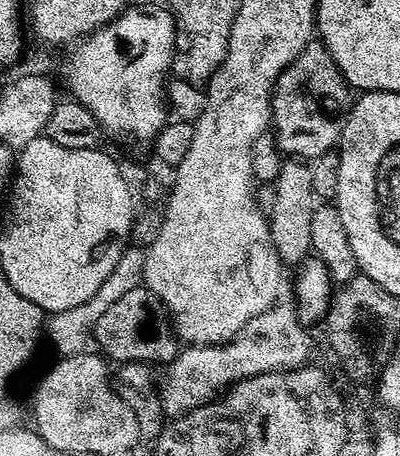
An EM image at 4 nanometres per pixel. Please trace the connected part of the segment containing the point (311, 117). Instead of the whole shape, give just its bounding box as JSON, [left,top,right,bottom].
[271,41,353,161]

